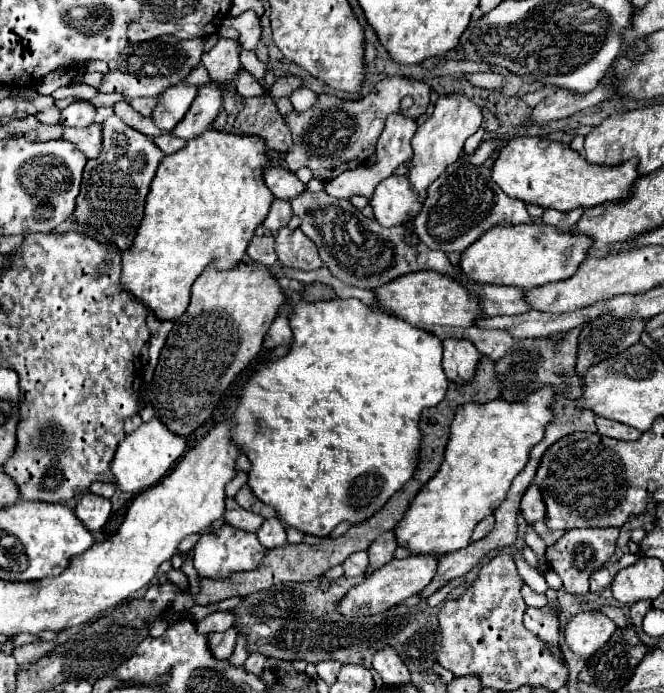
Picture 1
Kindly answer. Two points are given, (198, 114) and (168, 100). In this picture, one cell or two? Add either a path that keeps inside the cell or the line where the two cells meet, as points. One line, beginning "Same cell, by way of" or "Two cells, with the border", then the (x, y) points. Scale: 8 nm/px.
Two cells, with the border (170, 133), (178, 125), (178, 122), (185, 118), (186, 112), (188, 112), (190, 106), (193, 105), (194, 100), (197, 98), (199, 86)

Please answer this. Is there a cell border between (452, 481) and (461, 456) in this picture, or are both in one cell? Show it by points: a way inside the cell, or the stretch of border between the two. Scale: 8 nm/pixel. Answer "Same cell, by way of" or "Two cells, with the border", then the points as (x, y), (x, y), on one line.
Same cell, by way of (457, 469)

